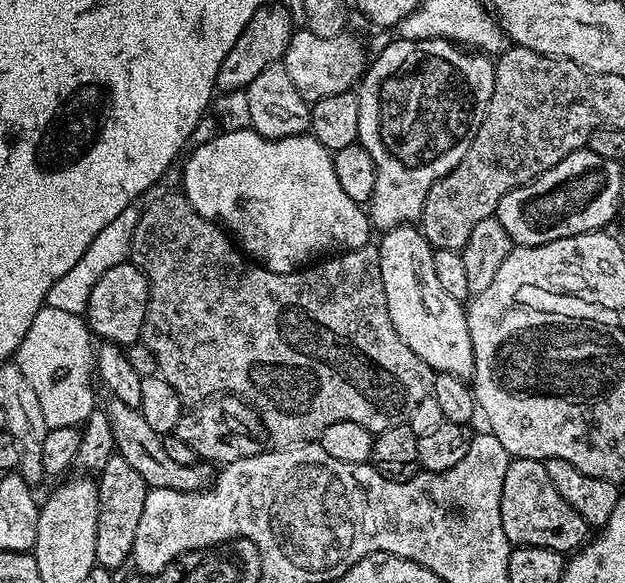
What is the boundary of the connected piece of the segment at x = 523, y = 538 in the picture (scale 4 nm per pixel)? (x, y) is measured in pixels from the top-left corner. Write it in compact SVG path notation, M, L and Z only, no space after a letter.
M512 458L506 468L506 480L502 480L502 528L513 547L537 546L547 550L575 552L585 545L590 528L558 496L558 488L550 484L544 462L539 458Z

